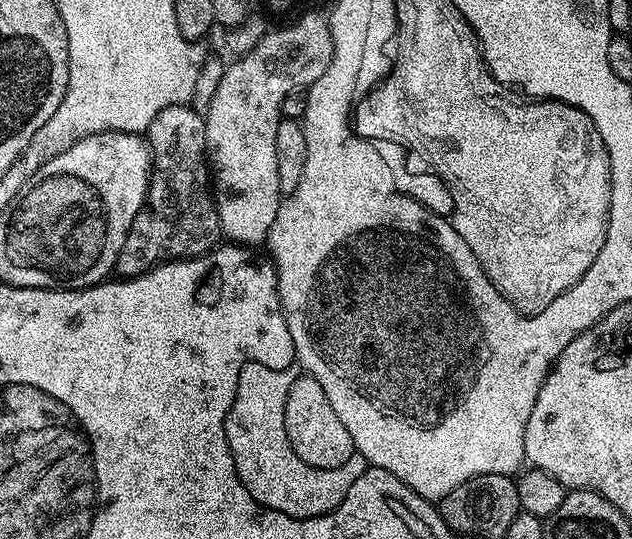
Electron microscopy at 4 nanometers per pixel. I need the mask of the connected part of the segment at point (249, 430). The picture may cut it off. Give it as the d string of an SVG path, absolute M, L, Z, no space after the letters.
M264 360L247 361L239 371L235 399L225 420L225 434L235 471L247 491L261 505L288 517L322 517L339 507L351 491L351 483L363 475L367 462L354 452L347 463L333 470L308 466L295 455L284 427L284 408L295 378L294 371L264 365Z

